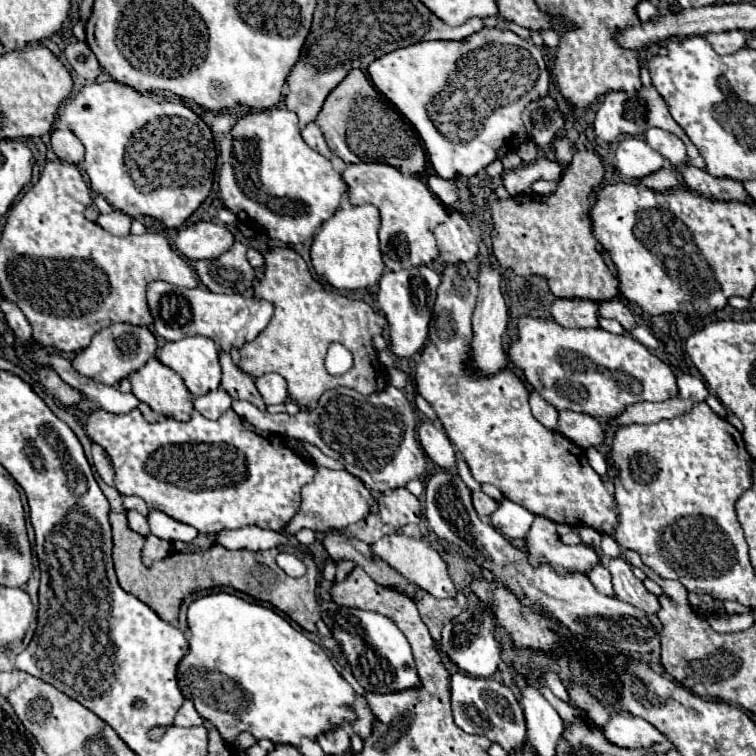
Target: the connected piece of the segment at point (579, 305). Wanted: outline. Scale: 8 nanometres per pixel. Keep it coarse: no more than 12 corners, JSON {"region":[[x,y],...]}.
{"region":[[557,298],[560,327],[598,327],[598,303]]}

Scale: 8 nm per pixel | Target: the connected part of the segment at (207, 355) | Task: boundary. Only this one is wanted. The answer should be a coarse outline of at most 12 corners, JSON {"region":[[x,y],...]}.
{"region":[[168,341],[158,359],[198,397],[220,385],[218,347]]}

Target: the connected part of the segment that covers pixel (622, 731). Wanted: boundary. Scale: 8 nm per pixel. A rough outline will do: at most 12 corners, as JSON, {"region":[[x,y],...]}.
{"region":[[624,713],[600,731],[622,749],[648,749],[664,741],[654,725]]}

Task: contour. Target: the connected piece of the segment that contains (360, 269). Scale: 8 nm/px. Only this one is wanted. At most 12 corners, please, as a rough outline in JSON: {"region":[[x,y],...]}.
{"region":[[374,205],[338,209],[312,243],[314,271],[336,289],[378,283]]}

